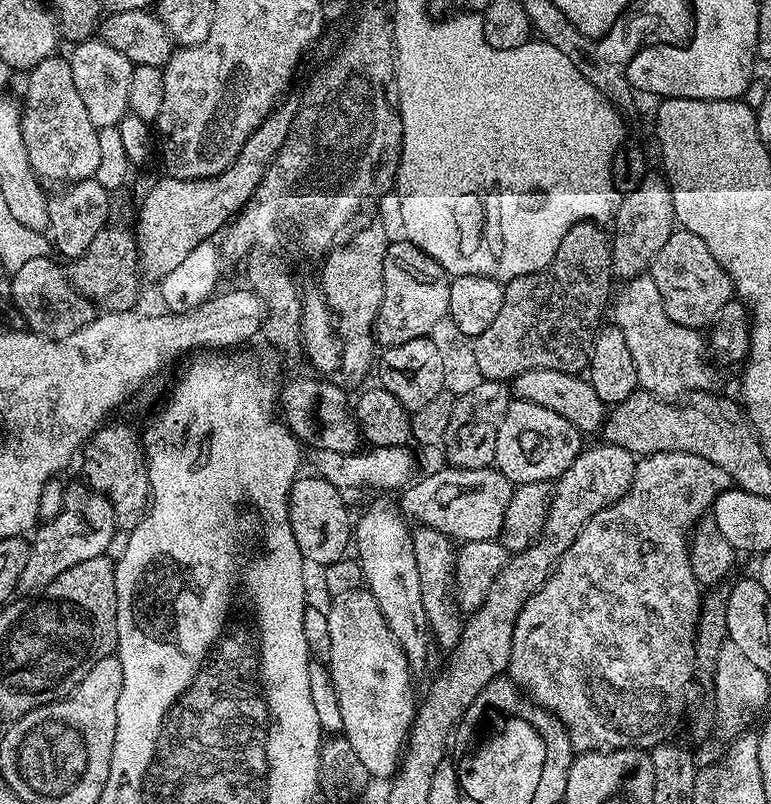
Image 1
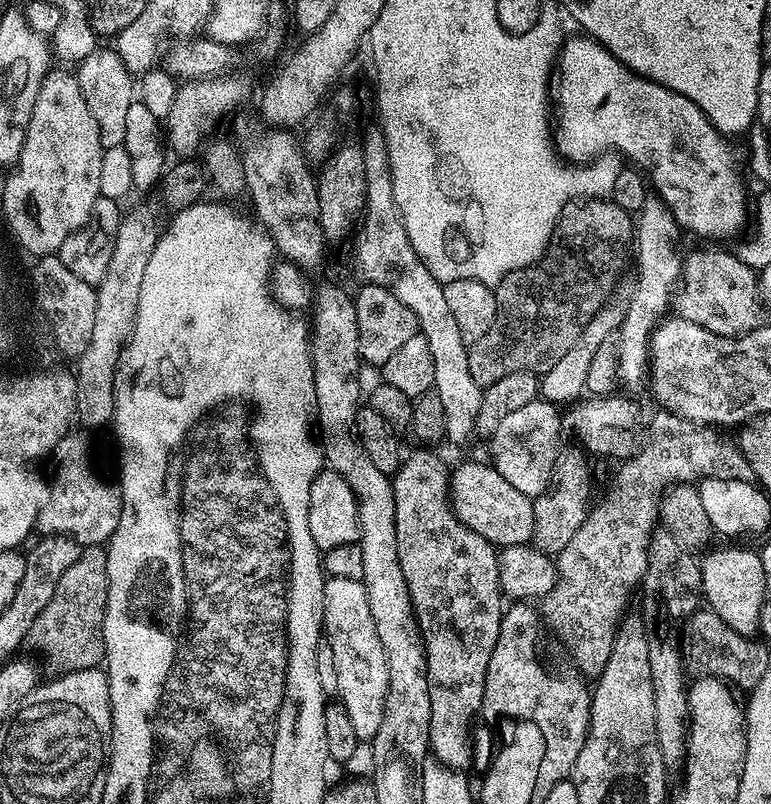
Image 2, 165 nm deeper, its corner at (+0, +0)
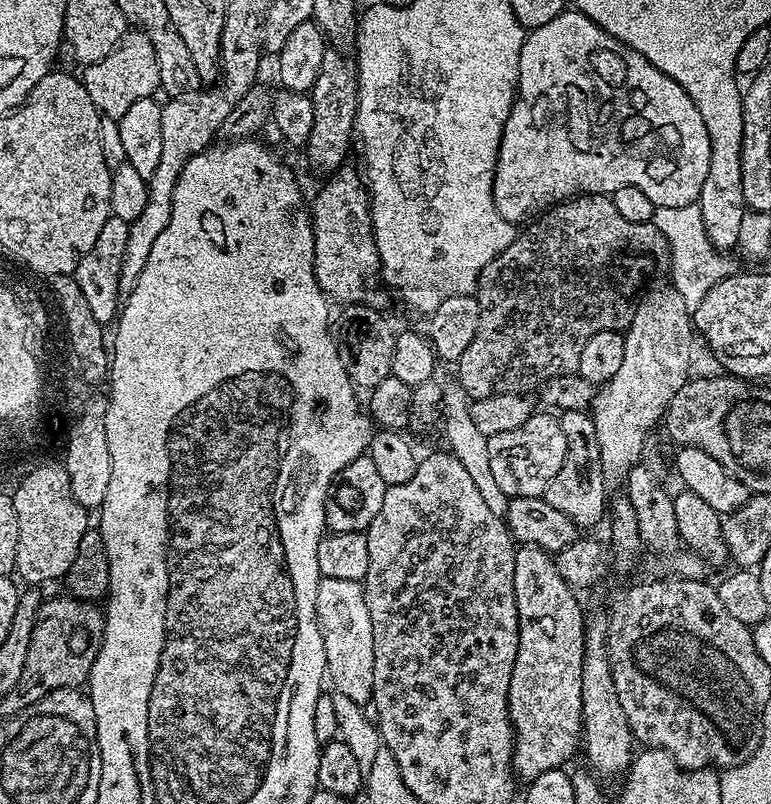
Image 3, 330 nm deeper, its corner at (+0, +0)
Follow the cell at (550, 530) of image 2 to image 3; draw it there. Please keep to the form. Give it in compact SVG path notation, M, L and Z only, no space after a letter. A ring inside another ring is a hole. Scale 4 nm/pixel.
M566 409L559 413L558 419L562 426L562 434L566 434L566 462L562 462L562 470L554 474L550 486L546 486L543 499L554 506L574 522L577 529L592 528L606 516L606 481L600 465L598 438L594 434L594 422L587 411Z

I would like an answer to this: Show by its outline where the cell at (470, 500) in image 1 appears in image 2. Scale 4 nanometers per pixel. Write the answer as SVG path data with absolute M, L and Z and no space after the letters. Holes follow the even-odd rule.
M491 463L460 464L454 468L450 495L460 521L492 544L507 546L532 540L535 528L533 497L522 494L522 490L514 490Z

